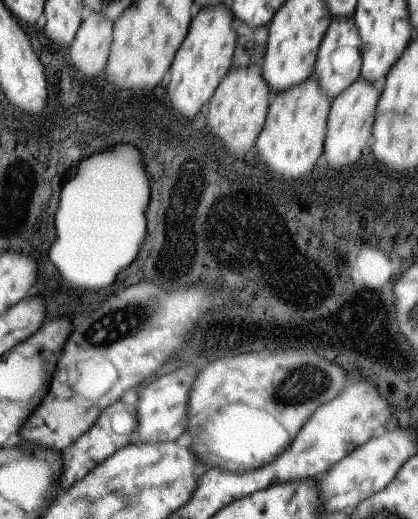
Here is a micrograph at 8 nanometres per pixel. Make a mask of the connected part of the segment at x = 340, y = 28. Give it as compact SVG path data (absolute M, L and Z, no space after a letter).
M354 16L332 19L318 54L315 76L333 100L346 88L349 88L362 74L364 65L362 46L360 28L357 26Z

